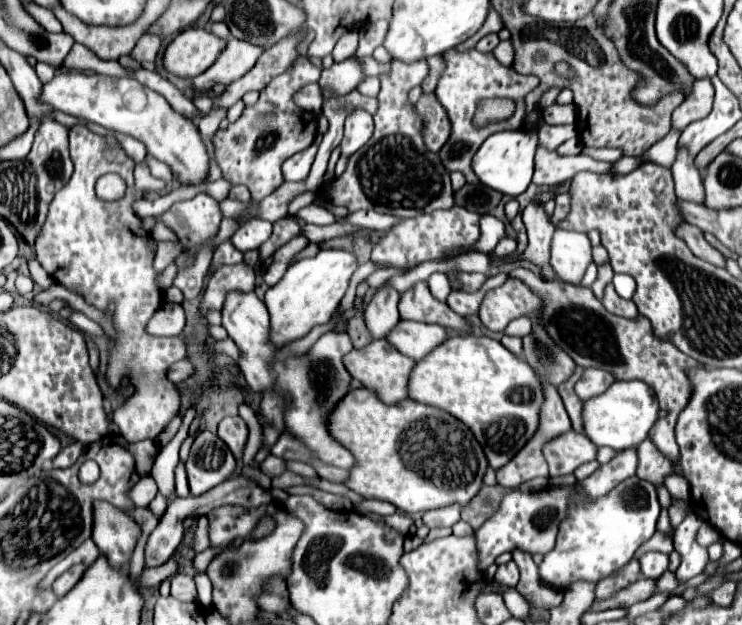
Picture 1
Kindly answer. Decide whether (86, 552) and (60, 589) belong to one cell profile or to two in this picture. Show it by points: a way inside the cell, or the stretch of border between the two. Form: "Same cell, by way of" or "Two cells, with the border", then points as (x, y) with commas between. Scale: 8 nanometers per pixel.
Two cells, with the border (51, 589), (51, 585), (56, 581), (56, 578), (59, 578), (74, 564), (85, 564), (87, 567)

